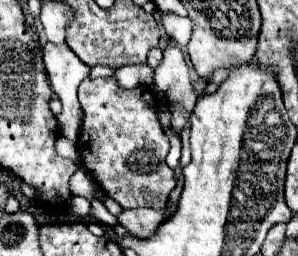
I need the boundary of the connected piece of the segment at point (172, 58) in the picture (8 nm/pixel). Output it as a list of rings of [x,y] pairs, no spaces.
[[[167,45],[163,51],[163,61],[155,71],[155,85],[167,97],[171,111],[171,129],[179,135],[187,125],[193,105],[197,103],[197,93],[191,85],[183,53],[175,45]]]

